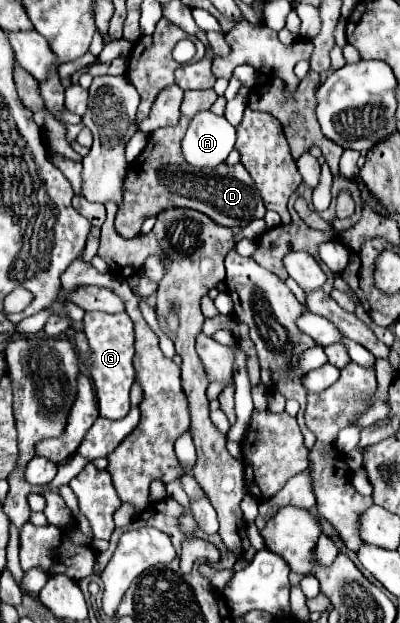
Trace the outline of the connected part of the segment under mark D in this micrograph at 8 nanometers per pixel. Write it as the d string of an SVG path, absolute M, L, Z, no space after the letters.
M214 89L186 91L178 125L156 129L154 133L148 135L148 143L144 151L136 157L136 161L130 163L128 175L124 179L124 199L120 203L120 209L116 213L116 223L114 223L116 231L122 237L136 237L146 217L154 217L168 207L196 209L226 227L234 227L234 225L246 227L254 219L264 219L266 207L250 175L232 175L232 167L228 165L216 167L214 175L204 175L204 169L190 169L178 151L180 141L192 117L200 111L210 109L216 97L218 95L214 93Z

